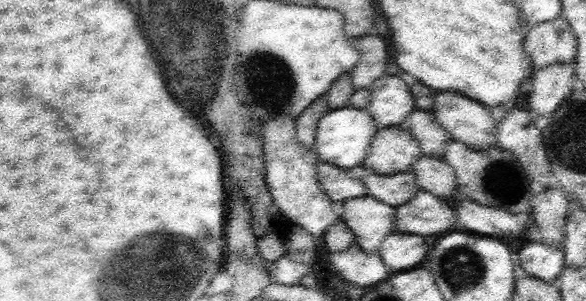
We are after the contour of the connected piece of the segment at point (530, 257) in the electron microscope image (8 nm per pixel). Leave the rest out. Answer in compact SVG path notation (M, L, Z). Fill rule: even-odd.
M535 236L527 238L523 242L523 248L517 248L517 252L521 268L527 272L527 276L543 280L547 284L553 284L565 268L565 250L551 248Z

